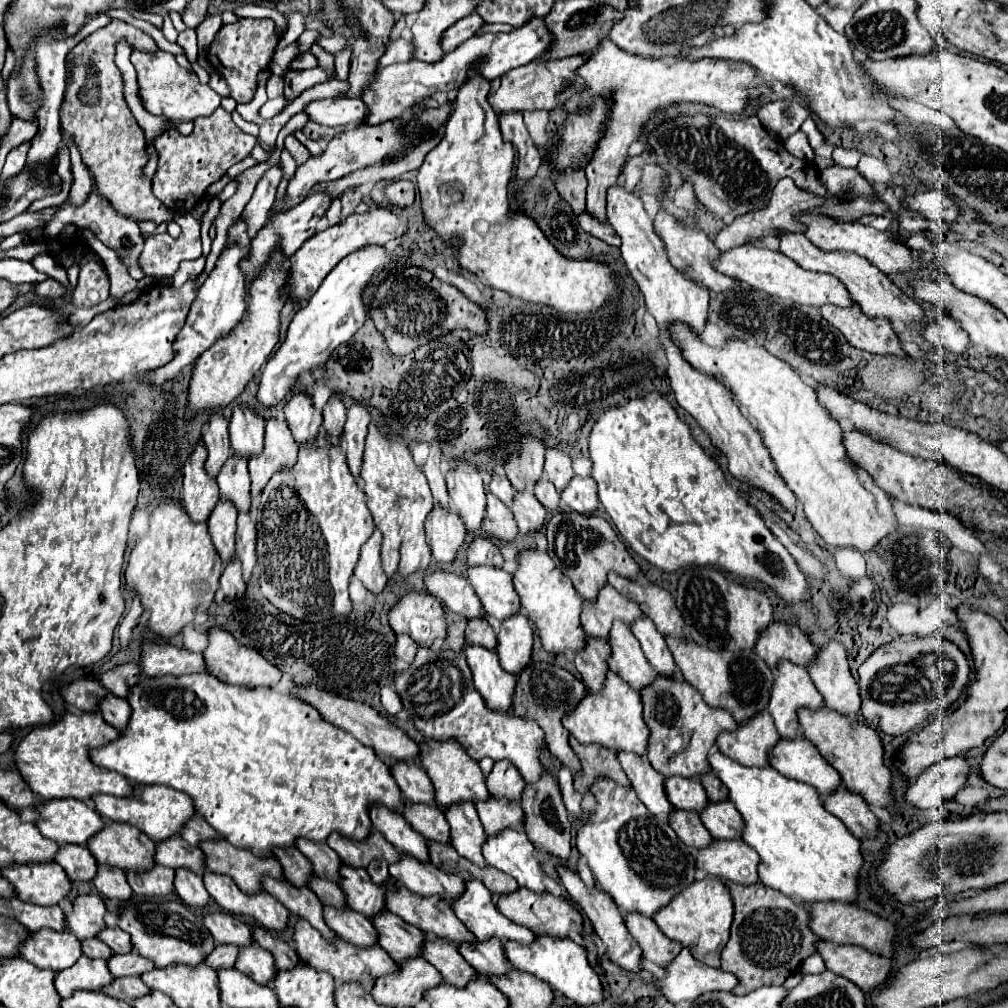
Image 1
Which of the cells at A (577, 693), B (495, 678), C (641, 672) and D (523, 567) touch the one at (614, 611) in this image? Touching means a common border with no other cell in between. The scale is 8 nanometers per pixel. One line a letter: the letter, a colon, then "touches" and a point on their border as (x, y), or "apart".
A: apart
B: apart
C: touches (612, 624)
D: touches (579, 618)

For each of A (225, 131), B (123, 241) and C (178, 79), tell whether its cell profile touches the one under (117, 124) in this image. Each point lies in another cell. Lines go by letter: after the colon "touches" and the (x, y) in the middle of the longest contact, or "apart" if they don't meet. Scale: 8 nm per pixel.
A: touches (159, 199)
B: touches (113, 207)
C: touches (145, 49)

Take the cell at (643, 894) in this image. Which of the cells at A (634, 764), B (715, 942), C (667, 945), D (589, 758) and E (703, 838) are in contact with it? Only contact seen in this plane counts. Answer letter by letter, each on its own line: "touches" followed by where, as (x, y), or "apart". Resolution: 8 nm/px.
A: touches (645, 805)
B: touches (673, 897)
C: touches (639, 912)
D: touches (610, 779)
E: touches (678, 836)

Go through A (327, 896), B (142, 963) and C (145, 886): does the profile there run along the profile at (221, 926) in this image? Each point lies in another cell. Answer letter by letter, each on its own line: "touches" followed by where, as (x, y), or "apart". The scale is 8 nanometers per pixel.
A: apart
B: apart
C: apart

